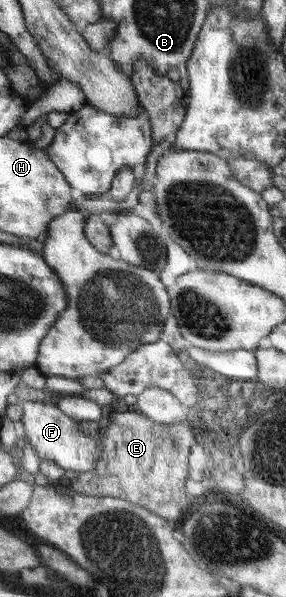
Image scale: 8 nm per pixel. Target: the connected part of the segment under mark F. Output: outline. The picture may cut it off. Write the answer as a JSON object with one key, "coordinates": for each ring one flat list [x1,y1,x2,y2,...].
{"coordinates":[[21,401,22,422,27,432,27,440,40,459,54,461,65,471,88,472,95,470,100,462,101,446,99,440,84,434,80,429,80,423,64,413,54,403]]}

